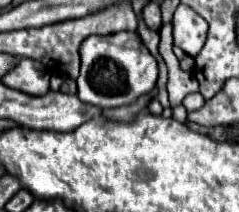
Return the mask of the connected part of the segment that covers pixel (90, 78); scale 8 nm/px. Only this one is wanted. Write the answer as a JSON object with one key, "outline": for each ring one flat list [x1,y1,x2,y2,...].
{"outline":[[118,32,110,36,90,36,80,46,82,66,78,76,78,98,86,104,118,108,134,104,140,96,150,94,158,80,158,62,142,44,136,32]]}

